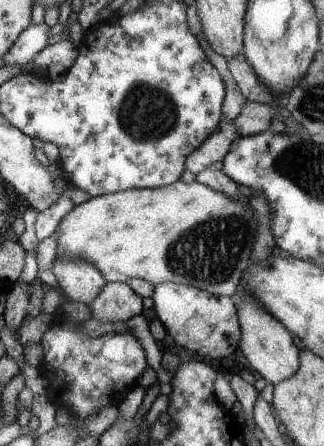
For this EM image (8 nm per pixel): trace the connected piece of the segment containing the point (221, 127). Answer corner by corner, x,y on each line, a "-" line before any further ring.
222,117
221,122
211,135
206,138
206,141
188,155
185,161
185,169
196,175
204,171
208,166
212,166
216,161
222,161
232,142
238,137
233,121
224,120

